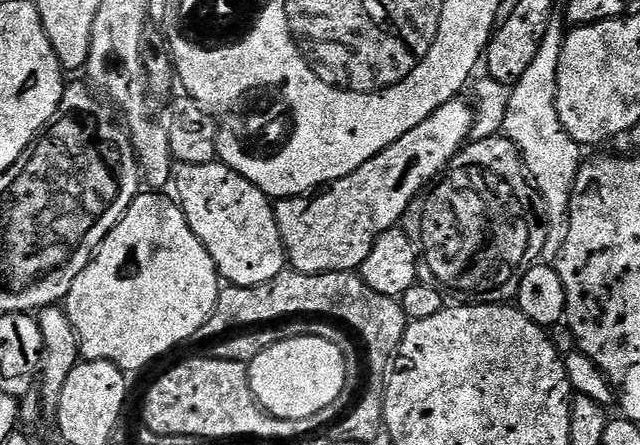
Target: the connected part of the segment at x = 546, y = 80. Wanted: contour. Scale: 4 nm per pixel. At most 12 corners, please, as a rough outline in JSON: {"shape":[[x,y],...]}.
{"shape":[[564,20],[510,88],[502,134],[564,226],[581,144],[561,125]]}

